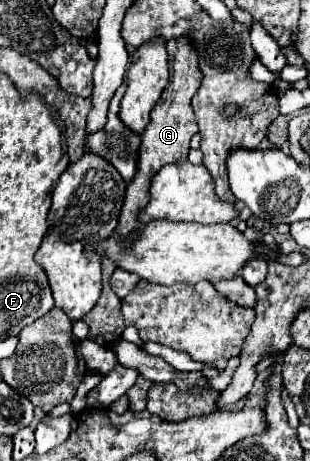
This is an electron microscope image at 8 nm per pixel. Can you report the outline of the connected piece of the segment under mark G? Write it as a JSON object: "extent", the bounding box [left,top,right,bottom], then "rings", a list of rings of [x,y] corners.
{"extent":[118,34,202,234],"rings":[[[184,34],[182,38],[170,38],[166,44],[168,50],[168,64],[170,64],[170,80],[164,88],[158,104],[154,106],[150,114],[150,124],[142,132],[142,146],[140,146],[140,158],[138,158],[138,174],[132,178],[126,200],[118,218],[118,232],[128,234],[140,226],[136,214],[146,206],[148,200],[148,186],[150,178],[166,164],[170,162],[184,162],[188,158],[190,150],[190,138],[198,132],[198,124],[192,110],[192,98],[198,92],[198,86],[202,84],[202,70],[198,66],[198,52],[194,46],[194,40]]]}

